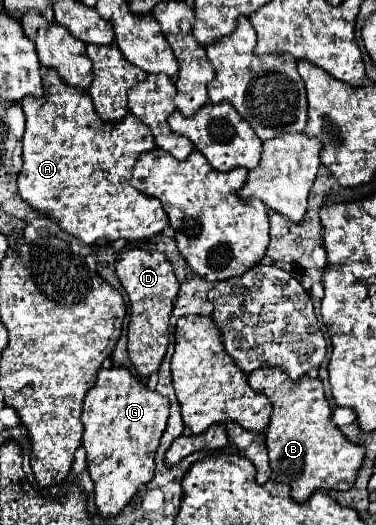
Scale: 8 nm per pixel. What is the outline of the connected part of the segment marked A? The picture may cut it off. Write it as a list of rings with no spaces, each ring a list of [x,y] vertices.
[[[55,69],[45,71],[43,89],[43,97],[21,101],[27,129],[23,135],[23,169],[17,177],[19,195],[87,245],[95,245],[99,239],[133,241],[161,233],[169,223],[161,201],[143,195],[129,181],[139,155],[155,147],[151,129],[133,113],[121,121],[103,121],[97,117],[89,93],[67,87]]]

